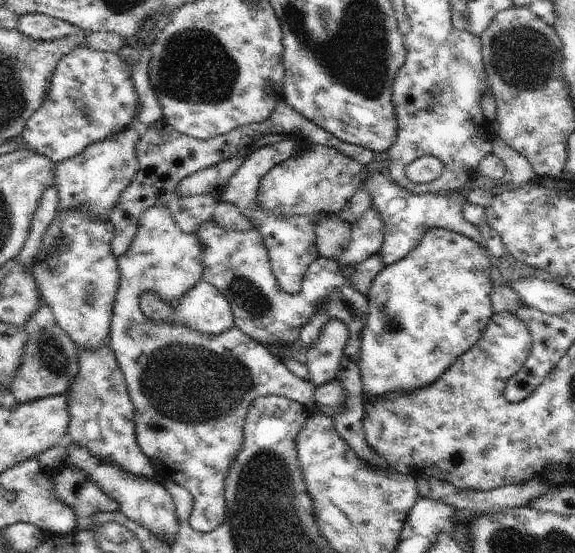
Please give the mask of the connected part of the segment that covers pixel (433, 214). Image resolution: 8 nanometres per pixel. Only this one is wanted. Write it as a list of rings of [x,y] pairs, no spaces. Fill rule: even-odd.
[[[370,172],[368,180],[364,184],[364,189],[372,193],[372,206],[377,209],[384,223],[384,240],[379,252],[382,255],[385,265],[389,265],[402,260],[411,250],[414,250],[424,239],[426,233],[433,228],[443,228],[458,234],[464,235],[485,249],[481,232],[464,218],[463,208],[469,203],[468,193],[473,190],[475,184],[463,187],[461,190],[442,193],[411,194],[400,185],[378,172]]]

